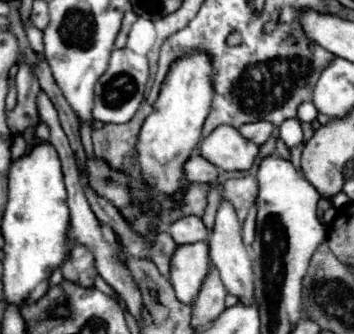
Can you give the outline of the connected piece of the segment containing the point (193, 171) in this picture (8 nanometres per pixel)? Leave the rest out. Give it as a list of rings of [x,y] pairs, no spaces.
[[[192,155],[190,161],[184,167],[186,177],[190,183],[216,183],[218,179],[218,167],[214,167],[208,159],[204,159],[202,155]]]

